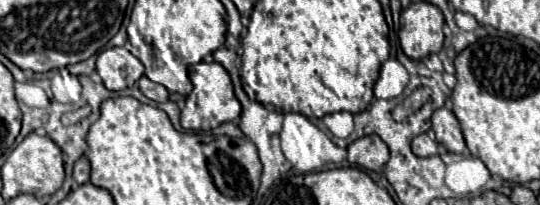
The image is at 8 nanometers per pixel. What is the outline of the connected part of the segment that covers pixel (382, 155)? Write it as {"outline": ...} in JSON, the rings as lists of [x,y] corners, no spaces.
{"outline":[[[365,135],[347,147],[347,161],[357,167],[381,171],[389,161],[389,147],[379,135]]]}

